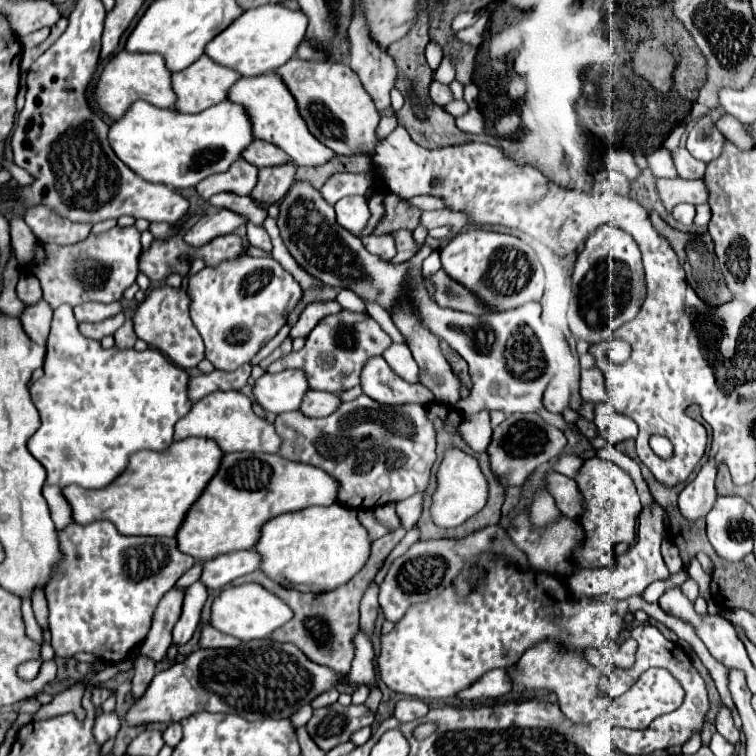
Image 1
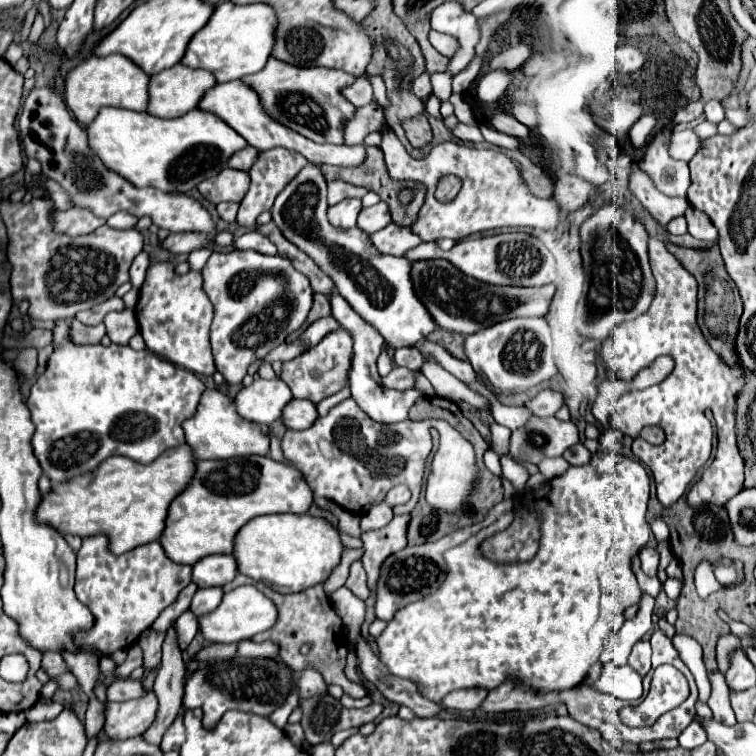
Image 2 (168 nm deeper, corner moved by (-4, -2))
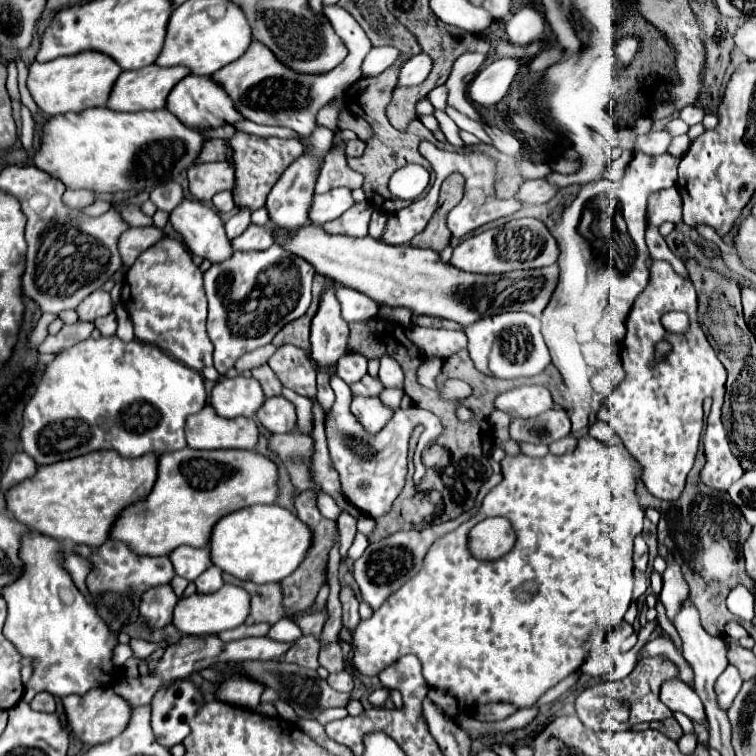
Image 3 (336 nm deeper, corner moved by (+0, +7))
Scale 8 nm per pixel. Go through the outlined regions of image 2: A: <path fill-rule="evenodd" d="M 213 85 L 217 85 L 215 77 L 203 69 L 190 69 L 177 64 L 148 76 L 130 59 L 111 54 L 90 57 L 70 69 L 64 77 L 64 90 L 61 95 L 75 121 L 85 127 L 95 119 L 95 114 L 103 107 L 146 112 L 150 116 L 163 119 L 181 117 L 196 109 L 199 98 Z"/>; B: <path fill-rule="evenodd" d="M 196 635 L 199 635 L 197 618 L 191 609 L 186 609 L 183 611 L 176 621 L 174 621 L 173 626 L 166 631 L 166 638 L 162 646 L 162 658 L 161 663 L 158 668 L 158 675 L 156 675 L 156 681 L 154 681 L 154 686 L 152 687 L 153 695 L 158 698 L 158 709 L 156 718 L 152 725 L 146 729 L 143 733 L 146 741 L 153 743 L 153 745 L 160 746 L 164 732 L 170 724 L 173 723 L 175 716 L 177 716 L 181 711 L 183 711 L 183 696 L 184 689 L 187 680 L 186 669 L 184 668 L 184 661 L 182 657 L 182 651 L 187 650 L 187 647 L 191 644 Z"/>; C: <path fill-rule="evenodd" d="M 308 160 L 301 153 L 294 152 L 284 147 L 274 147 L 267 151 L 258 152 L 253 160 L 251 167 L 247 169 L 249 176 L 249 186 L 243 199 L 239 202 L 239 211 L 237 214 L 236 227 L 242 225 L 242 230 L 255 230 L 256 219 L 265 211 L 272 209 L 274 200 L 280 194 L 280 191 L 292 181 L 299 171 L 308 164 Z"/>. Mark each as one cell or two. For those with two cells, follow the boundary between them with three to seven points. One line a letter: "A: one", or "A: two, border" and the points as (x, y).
A: two, border (150, 76), (146, 83), (145, 111)
B: two, border (173, 625), (176, 643), (182, 650)
C: one

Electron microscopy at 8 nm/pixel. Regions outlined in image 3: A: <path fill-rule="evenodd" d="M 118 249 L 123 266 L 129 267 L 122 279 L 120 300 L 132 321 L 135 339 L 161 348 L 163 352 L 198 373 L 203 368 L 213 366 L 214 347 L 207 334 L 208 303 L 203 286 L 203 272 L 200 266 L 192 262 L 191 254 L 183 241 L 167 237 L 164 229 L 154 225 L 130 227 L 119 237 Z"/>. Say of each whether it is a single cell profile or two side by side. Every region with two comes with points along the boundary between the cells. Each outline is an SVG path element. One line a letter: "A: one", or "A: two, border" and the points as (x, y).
A: two, border (165, 235), (150, 245), (129, 267)

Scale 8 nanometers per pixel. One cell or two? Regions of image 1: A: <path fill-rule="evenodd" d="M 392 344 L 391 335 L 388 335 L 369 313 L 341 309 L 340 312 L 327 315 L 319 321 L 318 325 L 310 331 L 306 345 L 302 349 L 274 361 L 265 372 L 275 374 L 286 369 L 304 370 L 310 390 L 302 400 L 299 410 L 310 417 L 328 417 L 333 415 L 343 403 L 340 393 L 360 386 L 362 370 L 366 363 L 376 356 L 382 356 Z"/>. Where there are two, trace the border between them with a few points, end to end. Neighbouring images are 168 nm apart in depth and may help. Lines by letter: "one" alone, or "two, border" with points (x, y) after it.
A: two, border (310, 389), (325, 390), (338, 394)

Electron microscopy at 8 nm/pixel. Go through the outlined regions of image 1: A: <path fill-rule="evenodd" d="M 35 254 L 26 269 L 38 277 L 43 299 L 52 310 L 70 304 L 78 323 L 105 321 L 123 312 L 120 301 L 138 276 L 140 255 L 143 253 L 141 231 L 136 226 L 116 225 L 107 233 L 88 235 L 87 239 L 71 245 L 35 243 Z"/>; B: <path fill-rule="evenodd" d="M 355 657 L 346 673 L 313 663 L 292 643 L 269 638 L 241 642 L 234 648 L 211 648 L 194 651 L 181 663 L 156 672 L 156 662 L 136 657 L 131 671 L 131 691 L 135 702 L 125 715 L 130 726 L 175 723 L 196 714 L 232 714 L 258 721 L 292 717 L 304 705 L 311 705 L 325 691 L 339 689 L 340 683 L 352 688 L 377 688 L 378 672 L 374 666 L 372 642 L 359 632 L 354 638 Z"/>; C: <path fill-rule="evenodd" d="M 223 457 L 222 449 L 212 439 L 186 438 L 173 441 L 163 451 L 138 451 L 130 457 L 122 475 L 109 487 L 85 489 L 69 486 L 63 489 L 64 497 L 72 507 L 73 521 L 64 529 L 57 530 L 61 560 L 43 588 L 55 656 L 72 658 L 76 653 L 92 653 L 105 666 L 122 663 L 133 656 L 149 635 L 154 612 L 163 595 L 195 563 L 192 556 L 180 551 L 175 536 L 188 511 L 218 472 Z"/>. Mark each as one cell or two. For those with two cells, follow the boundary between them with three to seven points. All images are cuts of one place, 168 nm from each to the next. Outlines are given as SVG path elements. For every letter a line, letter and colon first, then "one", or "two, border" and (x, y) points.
A: two, border (119, 302), (86, 301), (77, 304), (73, 308)
B: two, border (156, 672), (145, 691), (135, 700)
C: two, border (73, 521), (86, 524), (106, 518), (123, 534), (174, 537)

